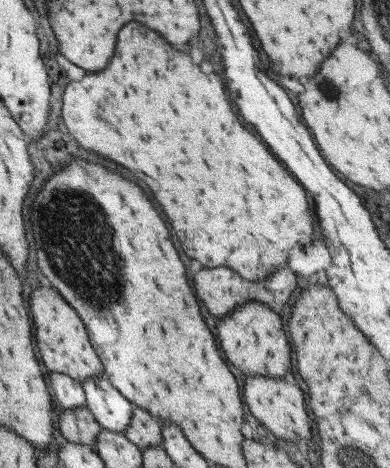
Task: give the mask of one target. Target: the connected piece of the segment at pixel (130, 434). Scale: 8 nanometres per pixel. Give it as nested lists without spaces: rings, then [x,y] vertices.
[[[133,405],[133,414],[128,430],[124,432],[126,437],[134,445],[142,450],[148,446],[162,445],[163,437],[161,428],[156,419],[152,419],[150,413],[146,413],[145,409]]]

